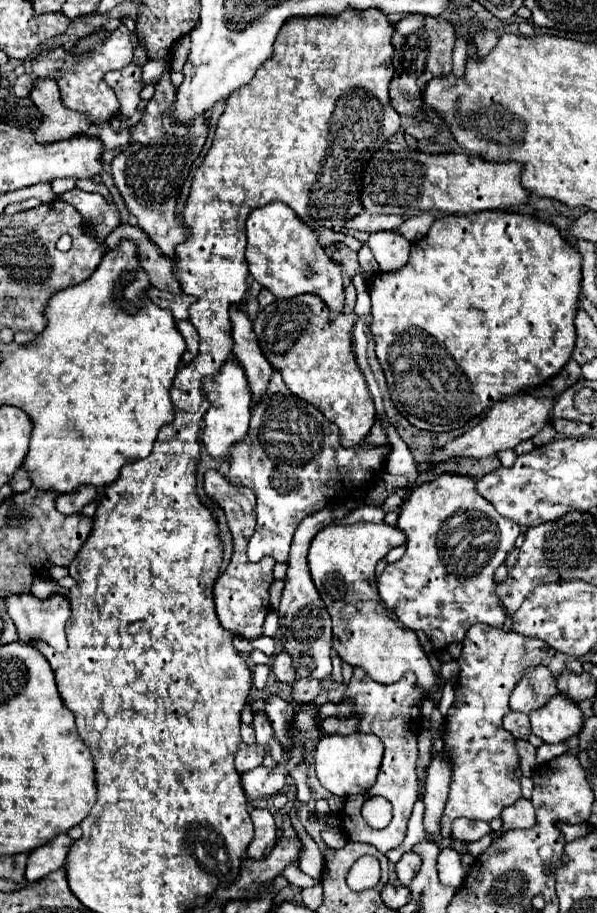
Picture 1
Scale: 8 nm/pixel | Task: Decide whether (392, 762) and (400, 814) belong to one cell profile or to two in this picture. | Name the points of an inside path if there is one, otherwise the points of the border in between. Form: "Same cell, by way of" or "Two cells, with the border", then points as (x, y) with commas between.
Same cell, by way of (411, 784)

